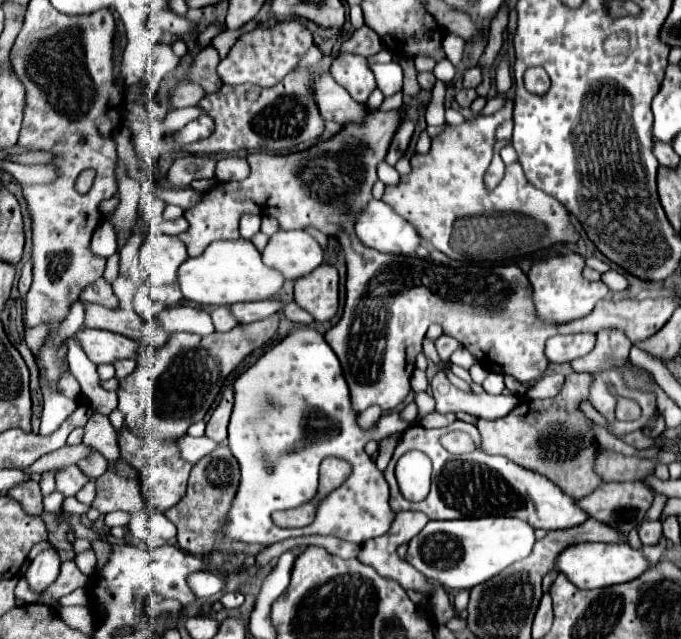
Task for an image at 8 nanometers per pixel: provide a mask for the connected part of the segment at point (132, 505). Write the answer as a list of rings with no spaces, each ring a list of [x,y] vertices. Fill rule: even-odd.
[[[108,471],[96,479],[96,485],[98,491],[92,507],[98,509],[102,515],[118,509],[126,513],[150,513],[148,507],[144,507],[144,499],[140,499],[140,487],[136,479],[122,479],[116,475],[116,471]]]

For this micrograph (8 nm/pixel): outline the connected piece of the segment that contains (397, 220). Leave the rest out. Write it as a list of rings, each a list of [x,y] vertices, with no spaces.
[[[372,199],[356,219],[356,235],[362,245],[394,255],[414,255],[420,243],[414,227],[384,201]]]

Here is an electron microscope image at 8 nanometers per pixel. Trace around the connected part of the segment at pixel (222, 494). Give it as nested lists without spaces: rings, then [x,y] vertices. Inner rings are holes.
[[[226,443],[216,447],[210,455],[202,457],[194,465],[184,501],[180,501],[178,505],[174,505],[172,509],[168,509],[164,513],[176,525],[178,545],[184,551],[188,551],[192,555],[208,555],[212,551],[220,551],[224,555],[240,555],[240,553],[256,555],[262,551],[262,545],[248,545],[242,541],[226,541],[220,535],[220,527],[224,525],[224,517],[228,515],[228,511],[232,507],[238,485],[240,485],[240,467]]]

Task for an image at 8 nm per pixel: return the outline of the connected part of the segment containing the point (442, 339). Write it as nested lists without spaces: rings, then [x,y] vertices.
[[[440,335],[438,341],[436,341],[436,349],[438,349],[438,355],[442,359],[442,363],[448,363],[450,355],[460,347],[460,343],[456,339],[452,339],[450,335]]]

